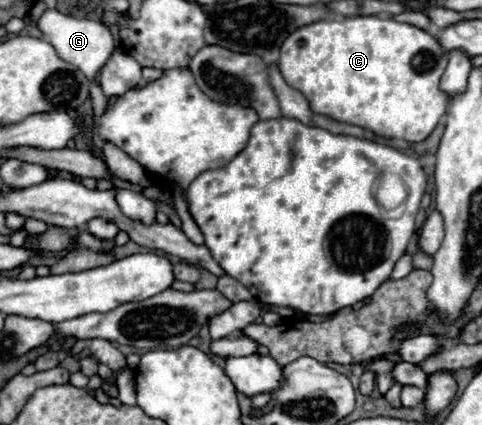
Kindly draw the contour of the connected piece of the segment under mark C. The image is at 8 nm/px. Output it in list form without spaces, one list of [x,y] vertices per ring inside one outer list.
[[[379,16],[319,20],[307,28],[299,28],[283,42],[279,60],[281,76],[307,98],[315,114],[361,126],[383,138],[401,138],[407,142],[423,142],[445,114],[447,92],[439,88],[445,66],[447,54],[431,34],[417,26]]]

